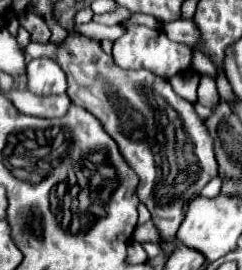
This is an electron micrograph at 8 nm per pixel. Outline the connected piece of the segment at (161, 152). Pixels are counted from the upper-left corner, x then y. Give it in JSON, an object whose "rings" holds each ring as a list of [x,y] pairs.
{"rings":[[[74,31],[68,33],[60,47],[52,43],[30,43],[22,51],[30,57],[50,57],[58,61],[68,77],[68,97],[98,117],[106,133],[118,143],[122,157],[140,177],[138,199],[152,213],[164,245],[176,245],[174,235],[186,215],[184,205],[200,195],[200,189],[218,173],[214,143],[192,103],[176,95],[166,79],[146,69],[120,69],[112,57],[102,51],[98,41]]]}

